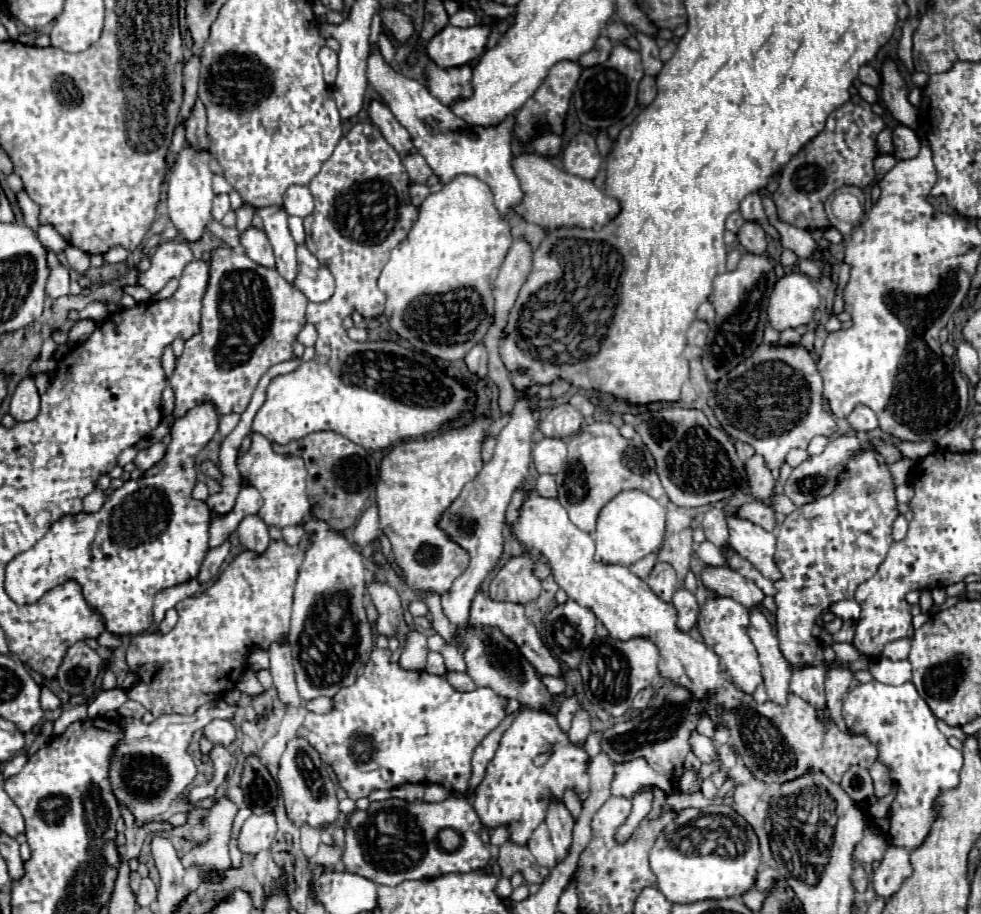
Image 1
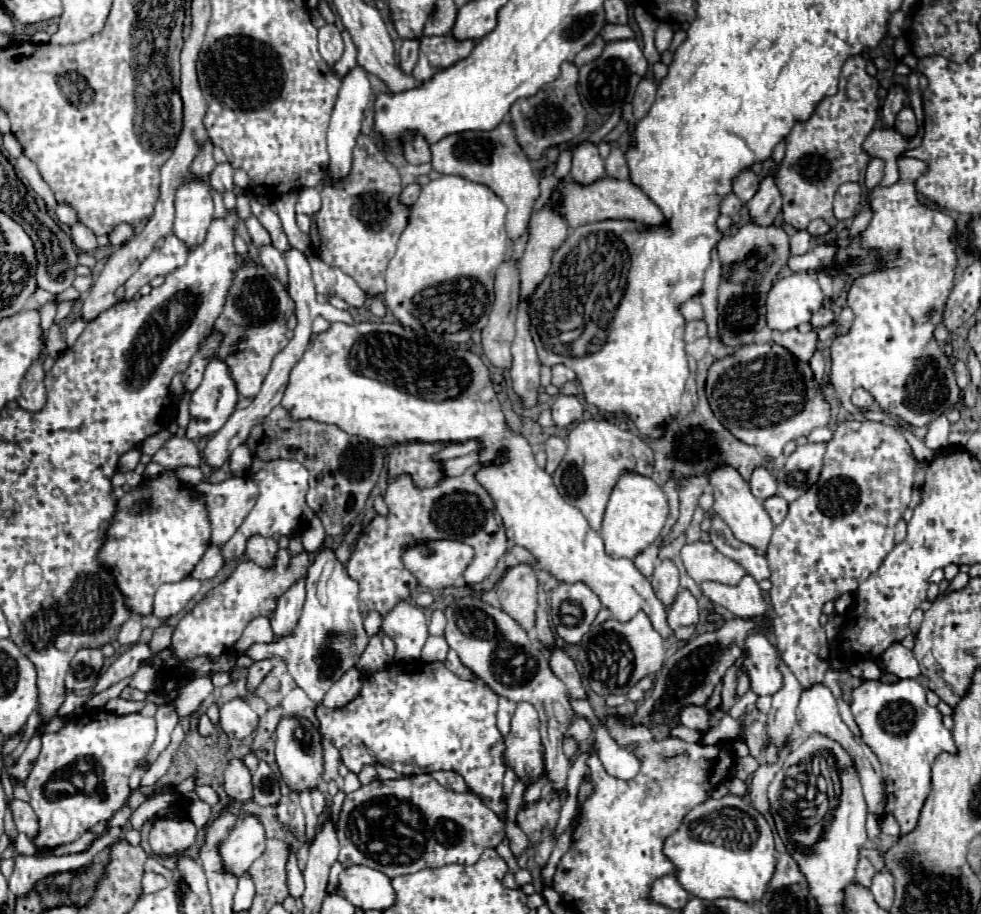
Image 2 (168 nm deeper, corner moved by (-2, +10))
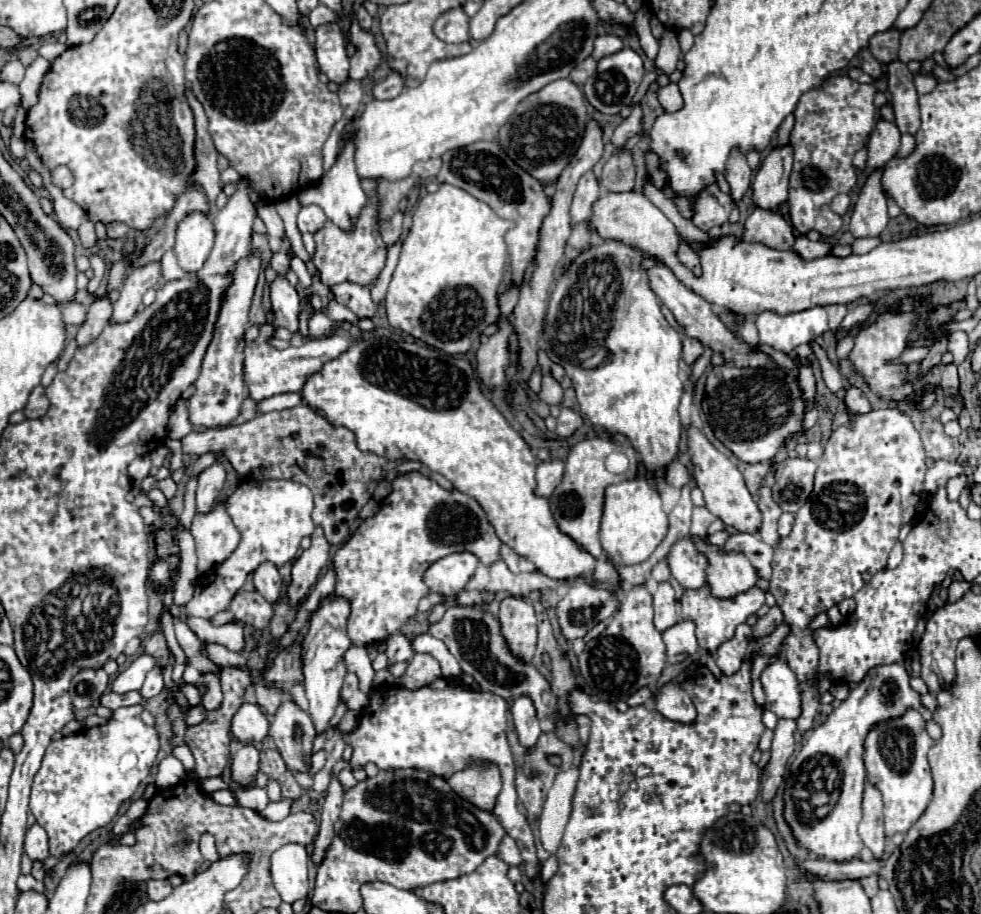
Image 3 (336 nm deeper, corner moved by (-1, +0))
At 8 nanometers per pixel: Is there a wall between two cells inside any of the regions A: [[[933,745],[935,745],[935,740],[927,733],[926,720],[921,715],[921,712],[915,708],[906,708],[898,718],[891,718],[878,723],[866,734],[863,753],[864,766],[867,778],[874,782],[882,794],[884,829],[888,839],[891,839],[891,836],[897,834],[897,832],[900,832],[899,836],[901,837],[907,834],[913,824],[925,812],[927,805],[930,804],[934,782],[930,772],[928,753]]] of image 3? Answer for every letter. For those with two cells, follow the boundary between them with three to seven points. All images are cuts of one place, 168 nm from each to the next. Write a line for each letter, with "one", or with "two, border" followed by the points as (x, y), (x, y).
A: one

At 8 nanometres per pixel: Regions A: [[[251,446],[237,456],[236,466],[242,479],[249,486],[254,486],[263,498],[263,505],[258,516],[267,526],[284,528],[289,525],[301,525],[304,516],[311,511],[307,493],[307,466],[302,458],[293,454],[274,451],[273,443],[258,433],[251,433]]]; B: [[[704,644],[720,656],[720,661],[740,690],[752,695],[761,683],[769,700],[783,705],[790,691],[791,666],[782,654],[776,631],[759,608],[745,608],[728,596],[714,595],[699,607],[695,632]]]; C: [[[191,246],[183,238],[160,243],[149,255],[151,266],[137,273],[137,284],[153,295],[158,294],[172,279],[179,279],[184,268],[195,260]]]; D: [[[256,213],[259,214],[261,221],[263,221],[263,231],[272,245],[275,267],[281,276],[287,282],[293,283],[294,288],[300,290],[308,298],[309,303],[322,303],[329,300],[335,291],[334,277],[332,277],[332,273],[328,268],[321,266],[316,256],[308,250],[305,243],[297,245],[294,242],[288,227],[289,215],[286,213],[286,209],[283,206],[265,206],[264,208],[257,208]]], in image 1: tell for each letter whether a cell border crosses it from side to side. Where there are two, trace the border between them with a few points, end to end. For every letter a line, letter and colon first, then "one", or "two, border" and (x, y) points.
A: one
B: two, border (751, 609), (749, 611), (747, 634), (756, 650), (763, 682)
C: one
D: two, border (297, 245), (295, 248), (296, 272), (292, 280), (293, 282)

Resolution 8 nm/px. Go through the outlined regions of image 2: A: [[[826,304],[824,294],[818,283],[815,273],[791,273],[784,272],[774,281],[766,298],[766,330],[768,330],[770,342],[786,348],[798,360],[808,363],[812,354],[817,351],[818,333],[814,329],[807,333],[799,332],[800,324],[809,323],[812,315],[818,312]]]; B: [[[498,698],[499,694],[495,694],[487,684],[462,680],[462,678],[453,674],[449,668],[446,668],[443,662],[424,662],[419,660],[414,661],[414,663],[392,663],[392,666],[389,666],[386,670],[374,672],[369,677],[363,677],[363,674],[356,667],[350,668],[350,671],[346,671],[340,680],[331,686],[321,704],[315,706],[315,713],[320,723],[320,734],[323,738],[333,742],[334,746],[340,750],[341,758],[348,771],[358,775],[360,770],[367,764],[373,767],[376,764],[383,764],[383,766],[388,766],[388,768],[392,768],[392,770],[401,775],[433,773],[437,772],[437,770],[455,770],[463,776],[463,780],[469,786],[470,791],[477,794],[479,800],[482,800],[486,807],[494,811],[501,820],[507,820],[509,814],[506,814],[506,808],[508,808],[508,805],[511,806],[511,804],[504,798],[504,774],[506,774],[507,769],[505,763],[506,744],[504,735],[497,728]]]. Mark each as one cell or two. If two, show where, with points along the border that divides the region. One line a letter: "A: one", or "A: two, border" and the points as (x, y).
A: two, border (796, 329), (792, 328), (786, 331), (771, 330), (769, 332)
B: two, border (363, 677), (358, 694), (343, 706), (331, 708), (321, 704)

